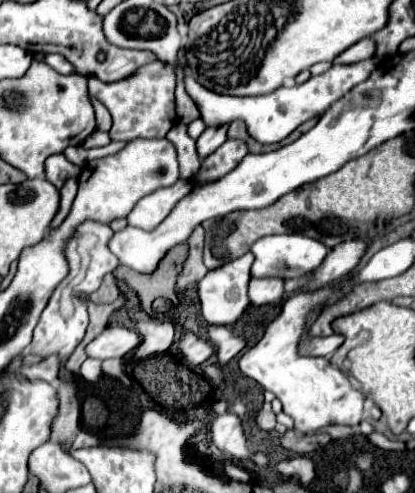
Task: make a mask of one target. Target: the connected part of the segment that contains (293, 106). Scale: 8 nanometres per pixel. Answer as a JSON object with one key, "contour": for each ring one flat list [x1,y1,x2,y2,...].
{"contour":[[374,57,352,63,352,65,332,65,326,73,314,75,302,85,294,85,292,89,280,87,268,95,258,95,258,97,220,95,220,93,214,93,210,89,204,89,204,85,200,85,190,75,186,77,186,91,194,99,194,103,198,105,200,115,208,127,224,125,224,123,232,123,236,119,242,119,248,125,248,133,258,143,270,145,270,143,280,143,282,139,286,139,298,125,302,125,310,117,324,113,334,101,344,97,344,93,348,93,354,85,362,83,374,71,374,65,378,65,378,61,374,61]]}

